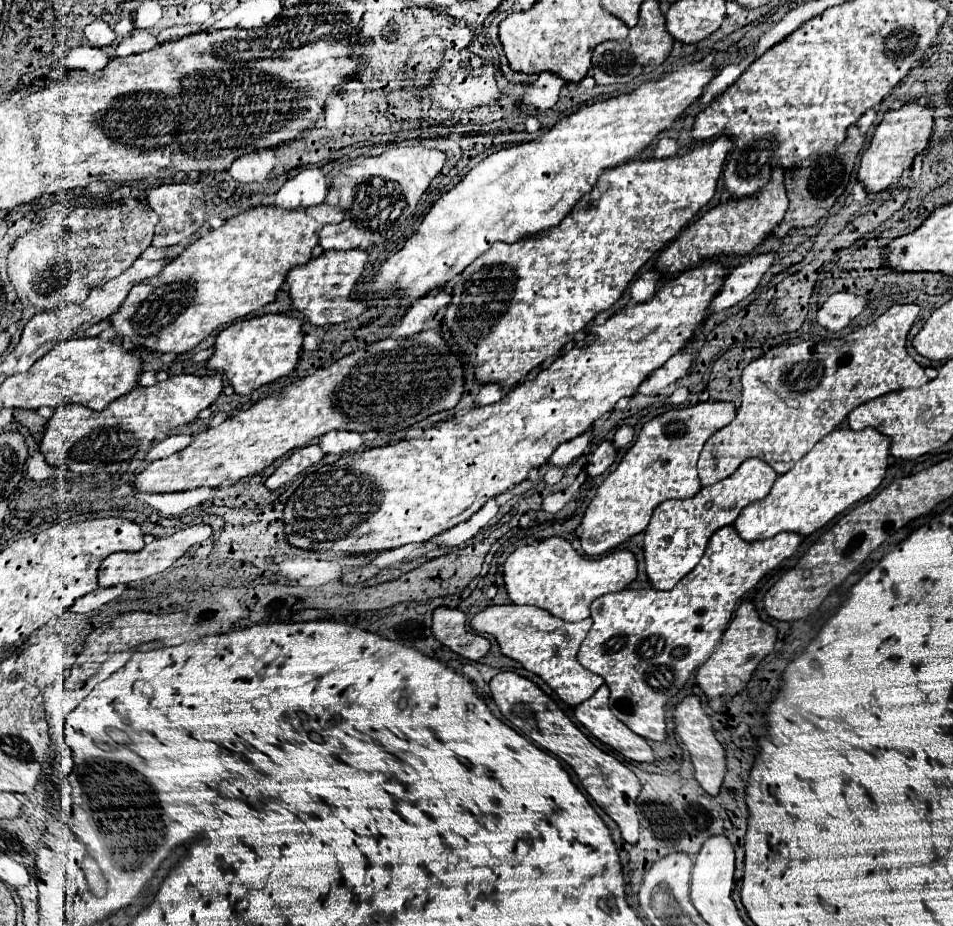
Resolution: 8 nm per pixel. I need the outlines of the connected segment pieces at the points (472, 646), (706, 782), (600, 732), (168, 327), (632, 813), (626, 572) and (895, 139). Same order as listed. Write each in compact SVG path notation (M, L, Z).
M436 607L432 633L440 643L470 661L478 661L490 651L490 641L478 633L470 633L466 629L466 617L458 609Z
M690 695L682 703L678 703L674 723L676 723L676 733L682 737L686 749L690 751L692 765L694 765L694 777L698 779L698 783L702 785L702 789L706 793L716 795L720 791L720 785L722 785L722 779L724 779L724 773L726 773L726 753L724 753L724 747L720 745L720 741L714 735L712 719L702 711L700 697Z
M602 685L588 701L580 703L574 709L574 715L596 739L600 739L604 745L612 747L626 759L638 763L640 761L652 763L654 751L646 743L646 739L638 737L626 725L622 725L622 721L618 721L618 717L614 717L614 713L610 711L608 701L610 701L608 685Z
M318 205L300 211L254 207L228 219L220 229L214 229L190 243L184 253L178 255L160 275L140 281L130 289L122 307L110 317L116 337L130 339L134 347L152 353L186 353L194 349L220 325L242 319L272 303L288 271L310 261L310 253L318 245L320 229L328 223L338 221L342 221L342 209L330 205Z
M498 673L490 681L492 699L500 707L502 715L508 719L508 723L546 751L560 757L564 763L568 763L574 773L580 777L584 789L588 795L596 801L596 805L606 811L616 825L622 831L622 837L626 843L638 841L638 815L636 815L636 797L640 793L640 781L638 777L622 765L618 759L608 755L606 751L598 749L560 709L558 705L530 679L524 679L516 673Z
M564 537L518 547L504 563L504 583L516 605L534 605L550 611L562 621L582 621L590 617L590 603L606 593L622 591L636 579L636 559L630 551L612 551L598 559L586 559L574 551Z
M908 103L896 111L886 111L884 119L880 121L880 125L876 127L870 139L868 149L862 153L862 159L860 159L858 183L864 185L868 195L876 195L886 187L898 183L902 173L912 167L914 157L920 155L928 145L928 139L932 135L932 125L934 125L932 119L934 119L932 109L928 105Z

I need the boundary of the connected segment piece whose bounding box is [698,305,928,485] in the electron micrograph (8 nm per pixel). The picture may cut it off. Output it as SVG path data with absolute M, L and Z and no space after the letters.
M892 305L870 325L854 330L843 339L834 339L835 347L824 341L816 343L812 339L806 339L794 345L774 347L766 355L748 363L742 371L742 405L738 409L738 415L734 417L730 425L716 431L706 441L700 453L700 459L698 459L700 483L712 485L722 481L724 477L732 475L740 467L742 461L750 457L762 459L766 463L798 461L822 437L834 431L854 407L890 391L922 387L928 381L924 367L920 367L906 351L906 335L918 317L918 311L920 311L918 305Z

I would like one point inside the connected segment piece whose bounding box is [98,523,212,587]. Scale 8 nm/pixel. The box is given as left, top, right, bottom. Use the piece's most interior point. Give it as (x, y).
(157, 555)

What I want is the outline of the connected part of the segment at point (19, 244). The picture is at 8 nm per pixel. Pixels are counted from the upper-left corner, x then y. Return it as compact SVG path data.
M144 203L116 205L106 209L76 207L66 215L54 213L46 221L46 225L38 225L36 229L28 231L14 243L8 255L10 283L14 285L16 293L24 297L30 305L34 305L38 311L54 311L58 305L66 305L66 303L80 305L88 297L90 289L118 277L142 255L142 251L152 243L156 223L158 223L158 215Z

